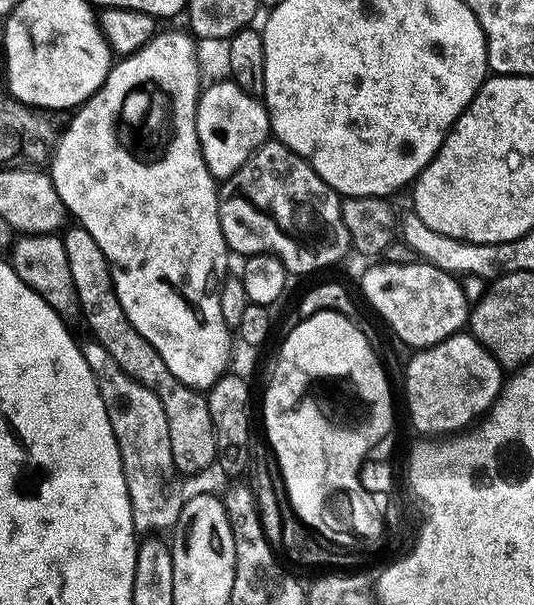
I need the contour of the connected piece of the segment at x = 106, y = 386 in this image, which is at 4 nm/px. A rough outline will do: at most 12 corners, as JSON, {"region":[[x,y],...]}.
{"region":[[96,340],[99,384],[138,532],[176,526],[187,494],[167,412]]}

